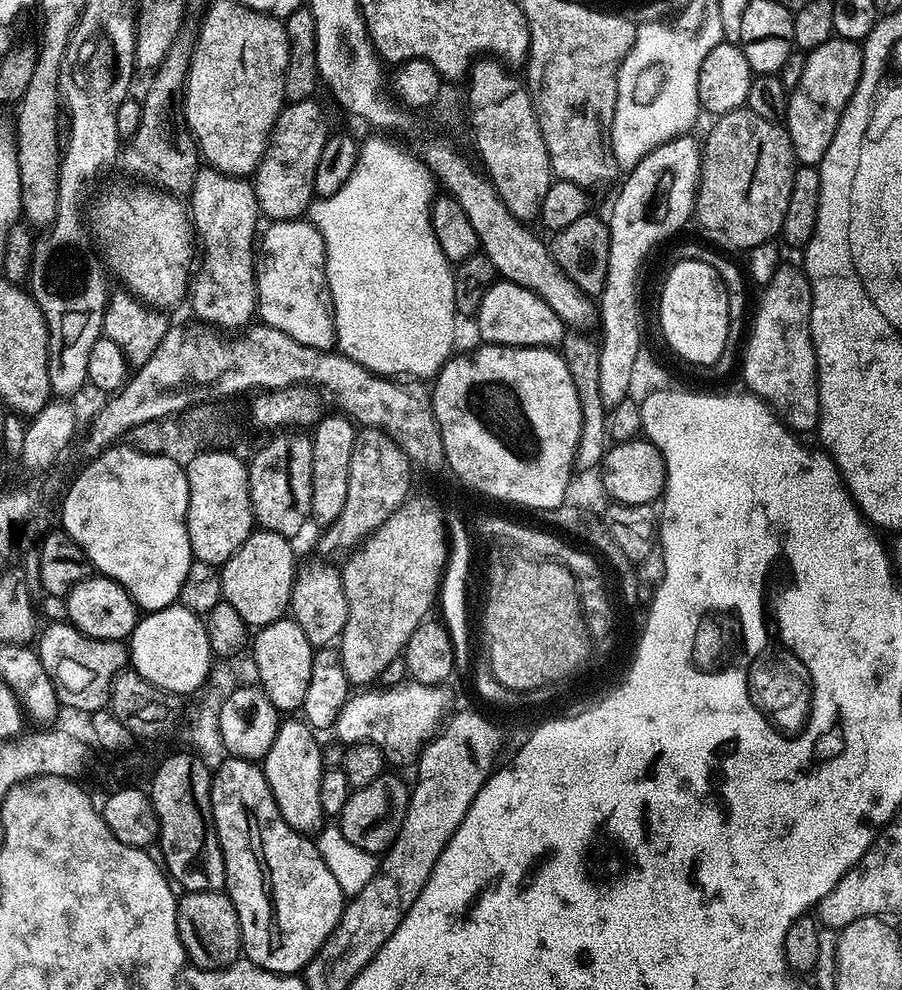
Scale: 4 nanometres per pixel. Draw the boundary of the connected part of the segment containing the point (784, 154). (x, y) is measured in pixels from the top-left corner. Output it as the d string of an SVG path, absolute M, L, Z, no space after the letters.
M746 106L715 117L711 123L708 137L702 140L695 223L700 223L713 245L724 250L747 250L775 241L786 218L792 176L797 170L787 127L766 122Z

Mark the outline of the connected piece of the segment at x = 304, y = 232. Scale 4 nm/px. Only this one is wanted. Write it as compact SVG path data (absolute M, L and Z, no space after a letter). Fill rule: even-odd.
M307 219L274 220L258 240L256 307L267 327L290 334L302 346L331 349L336 343L332 295L324 273L324 239Z

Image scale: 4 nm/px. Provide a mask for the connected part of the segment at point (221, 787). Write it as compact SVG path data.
M224 758L224 761L217 768L214 768L212 772L212 813L214 814L214 826L220 839L222 854L224 855L224 865L226 866L224 888L234 902L234 910L238 910L240 942L243 955L251 960L252 963L258 965L259 968L265 968L271 972L281 974L299 973L311 962L317 950L324 945L326 938L334 930L334 926L338 926L340 915L344 912L344 905L346 903L342 886L338 886L334 874L330 874L330 866L326 866L326 862L322 862L322 854L318 854L315 839L309 838L303 832L295 832L286 822L286 818L282 818L282 814L278 810L278 802L274 802L274 794L266 782L263 767L259 763L239 758Z

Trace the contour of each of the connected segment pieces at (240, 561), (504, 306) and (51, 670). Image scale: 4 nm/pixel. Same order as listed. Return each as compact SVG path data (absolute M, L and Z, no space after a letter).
M254 530L219 569L223 599L228 600L253 629L265 628L289 611L297 571L298 557L291 550L289 537Z
M503 278L486 290L482 306L478 306L474 317L484 344L504 344L508 348L546 348L556 346L564 339L566 325L563 320L542 302L537 293Z
M71 622L49 623L48 629L38 636L38 651L42 666L50 678L58 685L56 697L65 709L77 708L80 712L91 714L109 707L108 695L112 693L114 678L130 660L130 652L119 640L99 640L80 632Z

